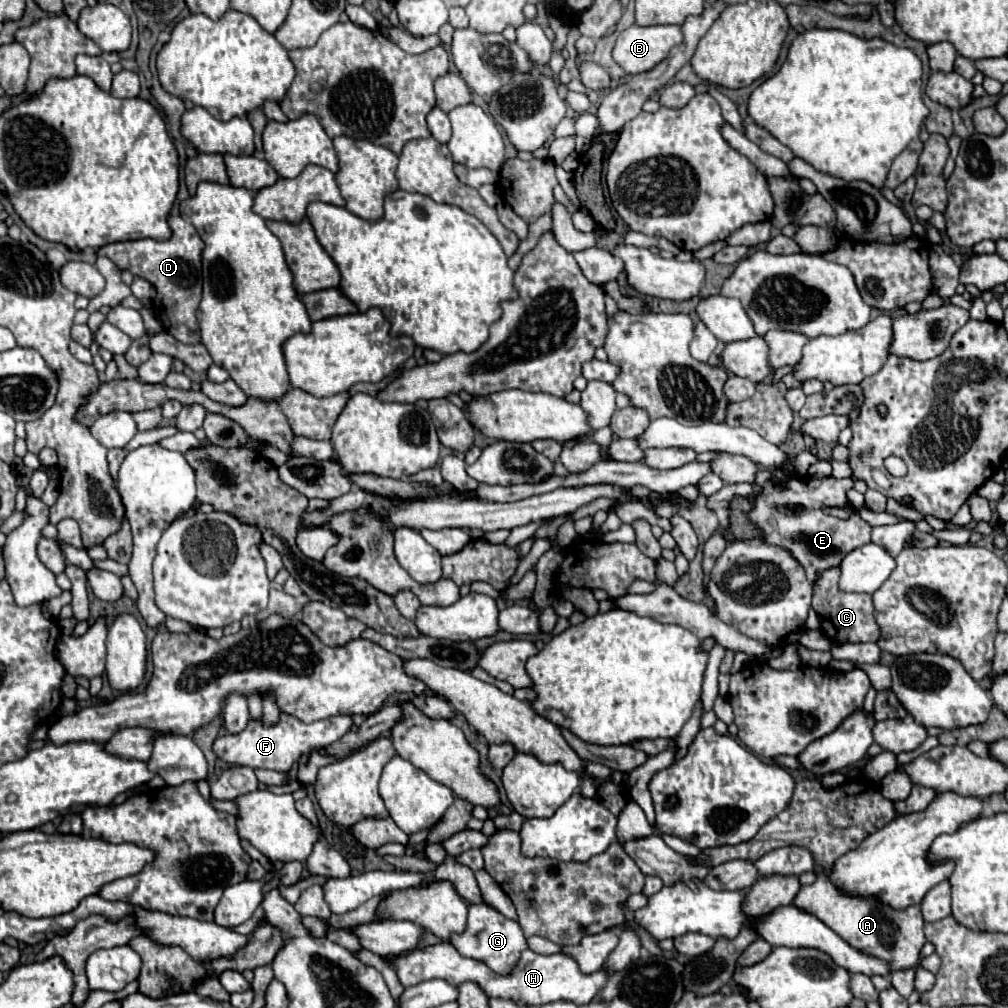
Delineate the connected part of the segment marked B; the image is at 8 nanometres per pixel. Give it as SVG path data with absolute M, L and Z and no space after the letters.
M636 26L618 34L614 60L628 74L642 74L666 60L670 50L682 42L680 26Z

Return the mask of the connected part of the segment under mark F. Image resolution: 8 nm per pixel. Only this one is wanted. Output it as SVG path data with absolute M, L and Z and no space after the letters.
M280 712L280 720L272 726L266 726L262 720L250 718L248 726L242 732L218 736L214 742L214 752L218 758L222 758L228 764L288 772L292 768L294 760L298 760L298 756L302 752L308 752L314 748L324 748L324 746L338 742L344 734L348 734L352 730L352 726L354 726L352 716L332 716L332 718L326 718L320 722L304 724L298 718L292 718L284 712Z

